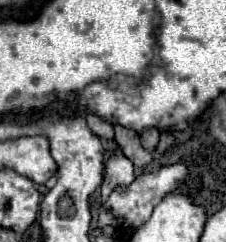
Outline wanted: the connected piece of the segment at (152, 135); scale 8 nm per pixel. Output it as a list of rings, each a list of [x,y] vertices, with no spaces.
[[[144,130],[144,132],[140,134],[140,140],[142,140],[142,148],[144,148],[146,152],[152,152],[152,150],[156,148],[156,144],[158,144],[158,138],[160,138],[158,130]]]

